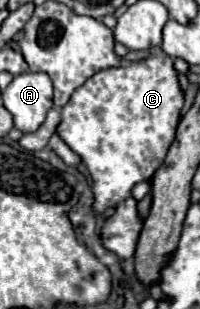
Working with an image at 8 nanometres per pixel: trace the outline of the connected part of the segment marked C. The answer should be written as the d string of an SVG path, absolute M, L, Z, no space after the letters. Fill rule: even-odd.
M168 55L150 57L128 67L106 69L90 77L90 81L82 85L82 89L74 91L68 105L62 107L62 123L58 125L58 135L70 145L72 151L82 157L82 163L88 167L94 179L94 209L98 213L104 213L106 209L130 197L130 191L136 183L152 179L156 167L162 165L166 151L172 143L172 133L176 131L182 105L184 93L178 87L178 75Z

